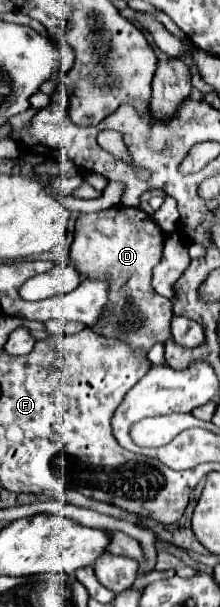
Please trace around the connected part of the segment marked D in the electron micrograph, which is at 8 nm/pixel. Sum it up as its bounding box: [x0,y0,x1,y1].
[71,207,173,351]

